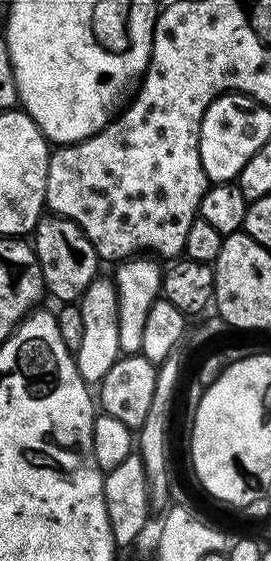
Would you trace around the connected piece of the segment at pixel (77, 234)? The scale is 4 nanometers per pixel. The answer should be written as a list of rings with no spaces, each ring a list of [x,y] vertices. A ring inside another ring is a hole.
[[[43,215],[34,228],[32,244],[42,268],[45,292],[49,296],[51,293],[58,303],[77,302],[85,295],[87,287],[99,276],[99,255],[88,235],[82,233],[82,228],[75,221],[57,215]]]

